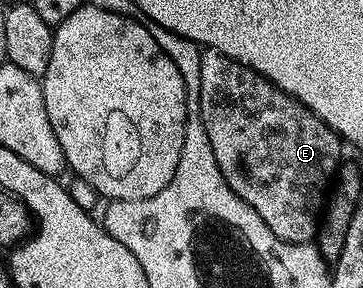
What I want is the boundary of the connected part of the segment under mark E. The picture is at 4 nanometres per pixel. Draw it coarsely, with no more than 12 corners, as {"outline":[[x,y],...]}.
{"outline":[[201,53],[232,192],[310,243],[344,143],[245,64]]}

